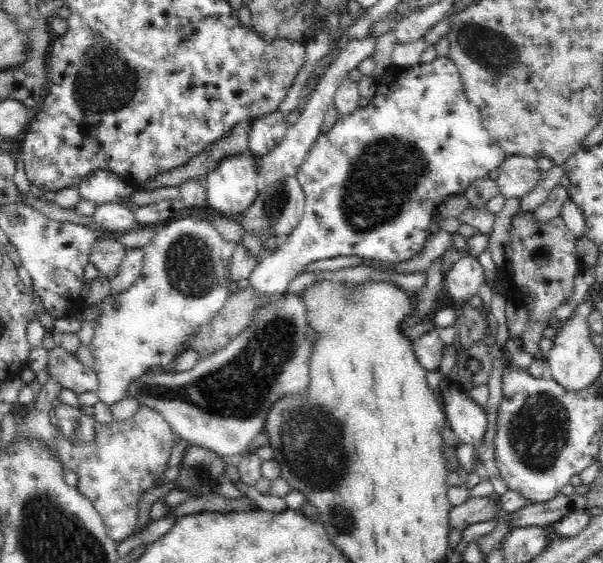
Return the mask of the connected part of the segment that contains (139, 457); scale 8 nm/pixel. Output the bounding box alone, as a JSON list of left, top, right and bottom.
[55,406,181,542]

